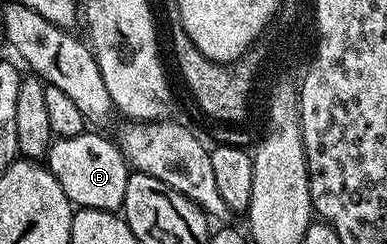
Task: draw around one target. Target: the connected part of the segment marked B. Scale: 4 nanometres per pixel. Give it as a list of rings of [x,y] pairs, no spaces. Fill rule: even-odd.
[[[85,132],[78,136],[56,138],[48,148],[46,165],[58,184],[62,184],[62,192],[66,192],[73,207],[116,212],[126,200],[126,180],[130,167],[119,145],[100,134],[103,133]]]

